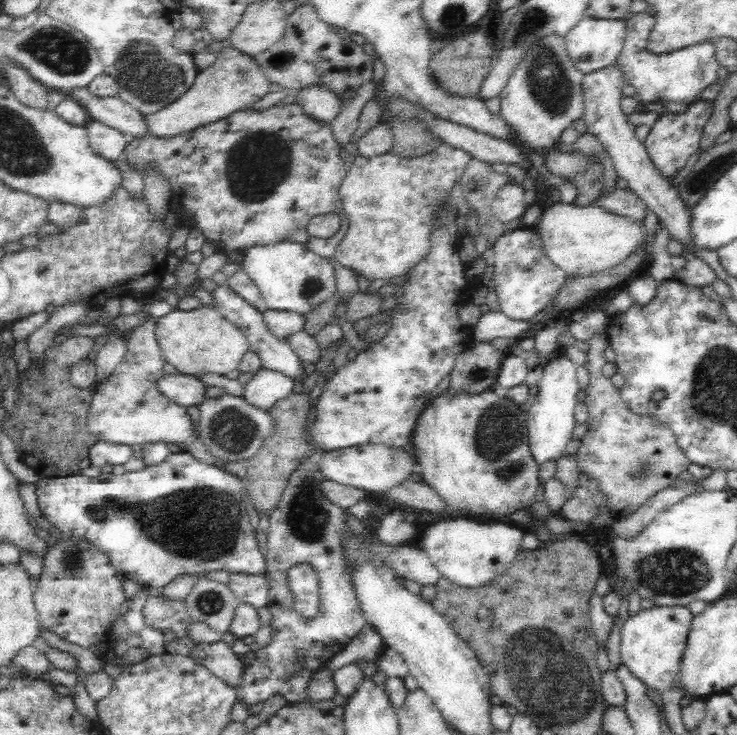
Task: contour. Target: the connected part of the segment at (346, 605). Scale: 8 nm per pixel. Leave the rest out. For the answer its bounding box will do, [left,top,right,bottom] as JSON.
[236,457,367,707]

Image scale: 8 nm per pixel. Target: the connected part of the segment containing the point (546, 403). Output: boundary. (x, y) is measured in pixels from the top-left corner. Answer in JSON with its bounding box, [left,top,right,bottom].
[526,352,579,466]

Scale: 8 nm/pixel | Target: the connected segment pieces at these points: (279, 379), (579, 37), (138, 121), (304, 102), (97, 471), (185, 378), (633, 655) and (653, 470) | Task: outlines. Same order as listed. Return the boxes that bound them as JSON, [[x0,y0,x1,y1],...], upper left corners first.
[[242,367,293,410],[564,15,626,74],[64,86,149,138],[295,86,341,126],[81,441,132,478],[155,373,206,407],[621,605,694,692],[576,333,690,520]]

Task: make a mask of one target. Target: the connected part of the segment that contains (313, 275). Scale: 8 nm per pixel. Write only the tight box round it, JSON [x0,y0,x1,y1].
[240,240,337,316]

